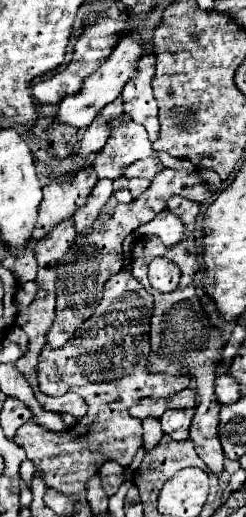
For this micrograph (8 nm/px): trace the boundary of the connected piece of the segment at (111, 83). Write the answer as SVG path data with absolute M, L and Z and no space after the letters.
M133 32L133 34L127 34L119 44L117 48L113 50L113 54L109 56L109 60L105 64L101 64L89 78L85 78L81 90L77 94L71 94L71 96L65 96L59 104L59 116L57 120L61 124L73 124L75 128L87 128L93 118L101 112L103 106L107 106L109 102L113 102L123 86L127 84L129 78L135 76L137 72L137 62L141 58L141 32Z

